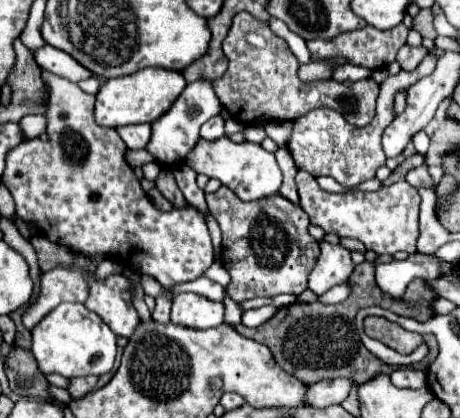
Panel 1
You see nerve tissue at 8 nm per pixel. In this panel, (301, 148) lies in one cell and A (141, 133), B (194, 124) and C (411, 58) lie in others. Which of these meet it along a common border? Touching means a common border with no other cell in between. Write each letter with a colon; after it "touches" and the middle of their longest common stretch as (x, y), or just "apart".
A: apart
B: apart
C: touches (416, 66)

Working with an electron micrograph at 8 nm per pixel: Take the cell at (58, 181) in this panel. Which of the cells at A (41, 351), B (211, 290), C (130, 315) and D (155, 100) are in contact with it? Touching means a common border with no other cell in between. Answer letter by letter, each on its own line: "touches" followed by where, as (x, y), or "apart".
A: touches (55, 307)
B: touches (185, 282)
C: touches (89, 285)
D: touches (96, 120)

